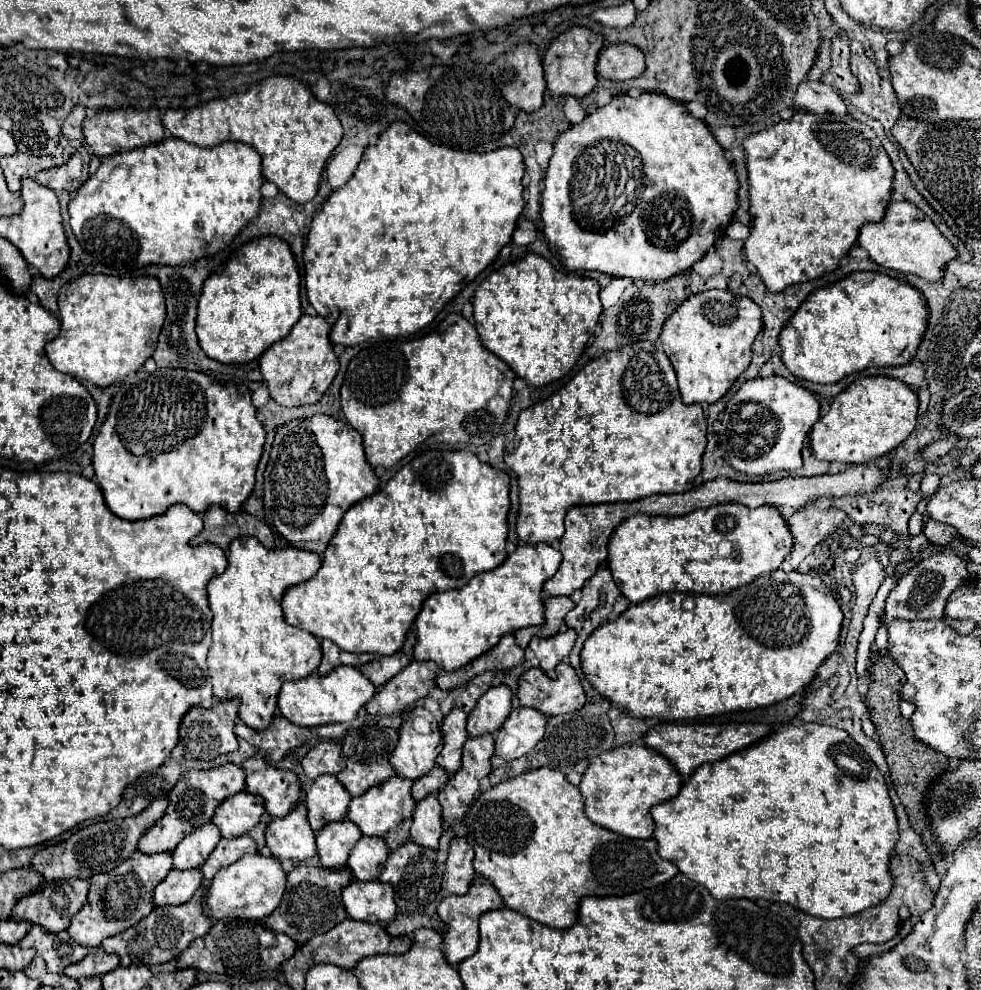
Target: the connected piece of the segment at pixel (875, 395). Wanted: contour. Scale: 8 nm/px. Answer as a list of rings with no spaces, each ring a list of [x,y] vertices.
[[[865,376],[845,388],[831,404],[827,416],[809,432],[809,446],[815,458],[825,462],[865,464],[893,452],[917,424],[919,400],[911,386],[885,376]]]

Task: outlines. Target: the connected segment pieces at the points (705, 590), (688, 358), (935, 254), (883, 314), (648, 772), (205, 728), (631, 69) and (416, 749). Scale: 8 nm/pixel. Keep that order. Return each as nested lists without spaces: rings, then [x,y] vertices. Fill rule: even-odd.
[[[717,504],[707,510],[695,510],[687,516],[631,516],[613,532],[609,540],[609,570],[629,602],[639,604],[657,592],[693,592],[693,594],[727,594],[755,578],[781,566],[793,548],[793,534],[775,506],[755,510],[743,504]]]
[[[707,290],[699,292],[691,298],[687,298],[671,318],[667,318],[663,332],[661,332],[661,344],[671,360],[677,380],[679,380],[679,390],[681,398],[685,404],[715,404],[719,398],[725,396],[725,392],[733,386],[733,382],[739,378],[739,374],[749,366],[751,362],[751,346],[761,332],[763,322],[761,322],[761,308],[745,298],[745,296],[733,296],[727,290]]]
[[[891,202],[883,222],[865,224],[861,228],[859,246],[863,246],[871,260],[879,266],[893,268],[905,274],[915,274],[923,280],[937,282],[945,274],[945,266],[957,258],[955,246],[937,230],[927,214],[923,214],[911,202]]]
[[[853,272],[847,278],[827,288],[815,290],[807,296],[807,300],[799,306],[799,310],[779,336],[781,360],[793,376],[819,384],[835,384],[841,378],[871,366],[903,366],[917,354],[917,348],[927,328],[927,320],[927,300],[917,288],[907,286],[905,282],[889,278],[885,274]]]
[[[625,744],[595,758],[585,770],[579,790],[585,798],[585,812],[595,824],[627,838],[651,838],[655,830],[651,806],[675,798],[681,784],[681,774],[665,756],[645,744]]]
[[[225,700],[225,702],[217,702],[213,708],[205,710],[205,708],[191,708],[183,722],[181,722],[181,744],[185,746],[185,758],[187,760],[211,760],[217,758],[221,754],[229,754],[235,752],[239,748],[237,744],[237,736],[233,734],[235,728],[235,720],[237,720],[237,710],[239,710],[239,700]]]
[[[613,44],[599,54],[597,74],[601,78],[621,82],[639,78],[645,72],[643,52],[633,44]]]
[[[413,708],[403,720],[399,744],[391,754],[391,766],[399,776],[417,780],[435,766],[439,746],[441,730],[437,720],[425,708]]]

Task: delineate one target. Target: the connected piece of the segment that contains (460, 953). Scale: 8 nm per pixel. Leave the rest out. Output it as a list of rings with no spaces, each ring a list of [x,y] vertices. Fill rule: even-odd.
[[[481,874],[475,876],[471,888],[467,894],[463,896],[447,896],[441,904],[439,904],[439,916],[441,920],[447,924],[447,934],[443,940],[443,952],[449,964],[457,966],[459,962],[463,962],[465,958],[469,958],[471,954],[477,952],[479,946],[479,918],[485,912],[497,910],[503,906],[503,898],[499,896],[499,892],[495,890],[495,886]]]

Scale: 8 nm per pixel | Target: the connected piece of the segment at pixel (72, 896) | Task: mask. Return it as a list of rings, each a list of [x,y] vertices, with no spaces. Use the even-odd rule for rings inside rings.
[[[71,878],[71,880],[57,880],[57,882],[43,882],[41,888],[37,888],[33,894],[23,896],[17,906],[13,908],[11,918],[13,920],[27,920],[31,924],[43,926],[47,932],[61,932],[69,926],[71,918],[81,910],[81,906],[87,900],[89,892],[89,882],[81,878]]]

